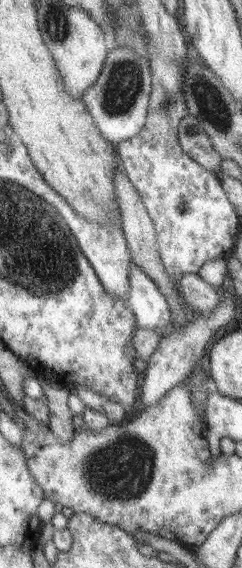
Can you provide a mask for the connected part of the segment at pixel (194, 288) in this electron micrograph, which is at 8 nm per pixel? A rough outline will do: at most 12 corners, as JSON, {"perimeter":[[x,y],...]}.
{"perimeter":[[187,274],[177,285],[193,313],[209,314],[221,297],[198,274]]}

